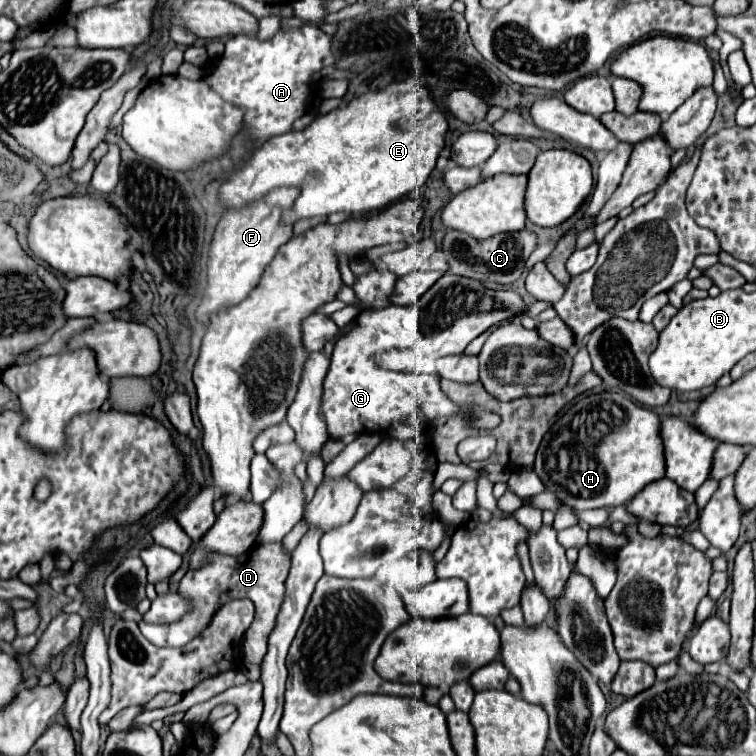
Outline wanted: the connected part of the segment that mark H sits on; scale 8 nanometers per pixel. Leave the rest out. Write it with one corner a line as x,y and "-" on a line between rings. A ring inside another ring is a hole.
618,392
590,394
572,404
558,420
550,424
550,430
536,452
534,472
546,490
554,492
576,510
622,506
630,502
646,484
664,476
664,446
658,436
658,426
660,418
654,412

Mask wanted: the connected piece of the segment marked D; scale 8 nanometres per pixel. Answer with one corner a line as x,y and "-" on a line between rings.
256,544
250,552
242,556
210,556
202,570
188,570
179,583
178,592
187,597
192,604
192,611
186,614
178,624
146,624
140,622
142,634
158,646
184,646
198,632
204,632
214,618
214,612
222,608
222,604
234,598
250,598
255,606
253,628
244,635
240,648
241,659
248,664
260,666
262,656
268,648
270,632
274,630
274,620
278,618
278,608
282,608
282,600
286,594
284,580
290,570
290,556
282,544

